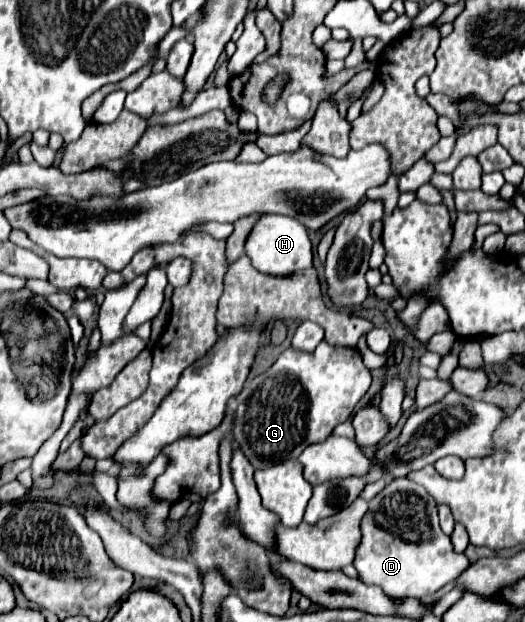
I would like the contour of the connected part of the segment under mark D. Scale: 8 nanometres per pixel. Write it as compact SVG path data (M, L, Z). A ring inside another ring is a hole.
M394 478L386 484L386 488L370 500L370 508L366 516L362 518L362 542L356 550L354 566L360 574L360 580L364 584L376 584L388 594L390 598L404 600L404 598L418 598L422 600L428 594L434 594L438 588L446 586L448 582L454 582L468 566L470 560L466 554L454 552L452 540L442 534L438 526L438 506L434 498L414 482L406 478Z

